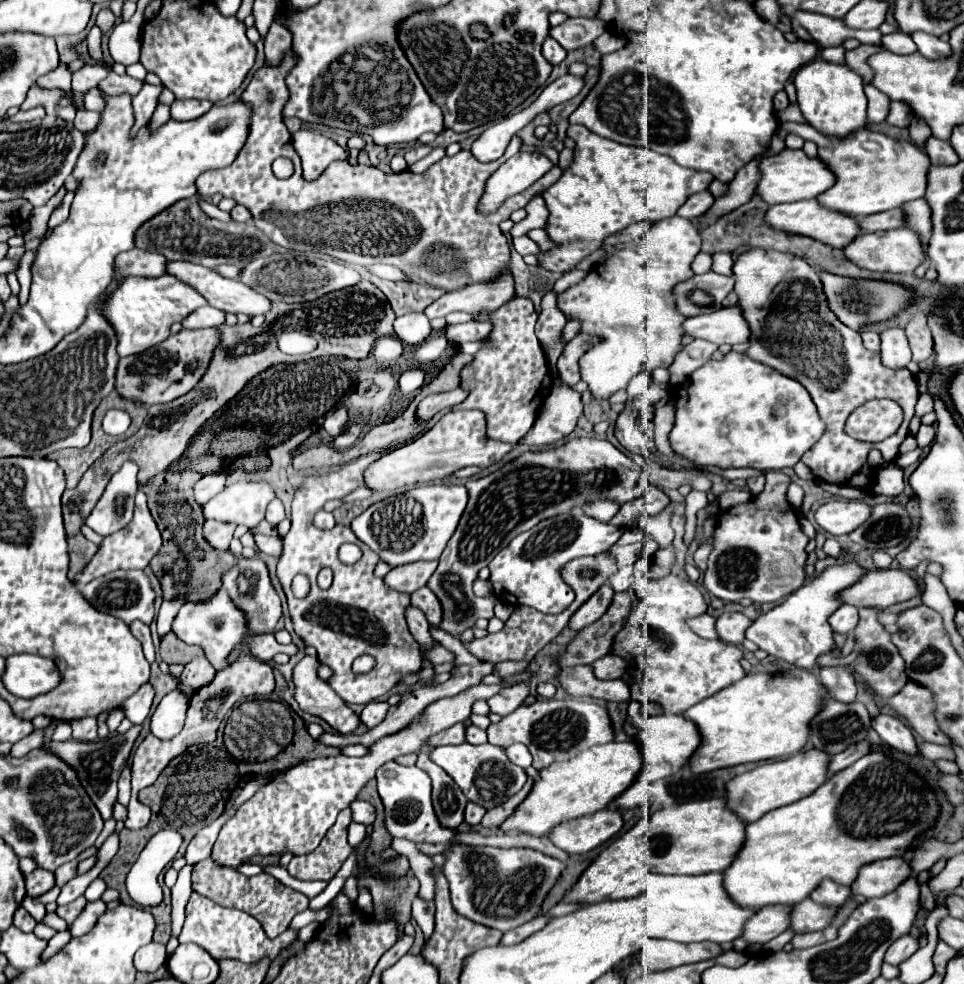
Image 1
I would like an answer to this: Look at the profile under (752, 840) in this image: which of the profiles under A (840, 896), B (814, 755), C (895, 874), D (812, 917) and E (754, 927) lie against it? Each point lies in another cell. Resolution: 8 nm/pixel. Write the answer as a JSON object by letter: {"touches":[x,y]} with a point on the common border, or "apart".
{"A":{"touches":[832,879]},"B":{"touches":[789,803]},"C":{"touches":[870,863]},"D":{"touches":[801,900]},"E":{"touches":[772,905]}}

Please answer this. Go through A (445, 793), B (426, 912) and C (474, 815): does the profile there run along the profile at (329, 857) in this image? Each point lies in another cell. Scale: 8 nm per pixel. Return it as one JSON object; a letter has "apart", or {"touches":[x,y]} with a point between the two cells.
{"A":"apart","B":"apart","C":"apart"}

